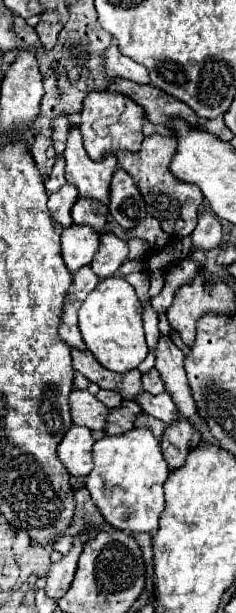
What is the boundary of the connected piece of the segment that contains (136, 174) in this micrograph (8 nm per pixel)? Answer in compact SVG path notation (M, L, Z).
M153 134L143 140L143 144L137 152L121 150L115 156L117 156L121 168L127 168L127 172L137 180L139 190L147 202L147 212L161 222L163 230L169 236L185 238L193 232L193 228L197 224L197 214L199 214L199 208L203 202L203 194L195 184L185 184L169 172L169 162L175 154L175 148L177 148L177 142L173 136Z

